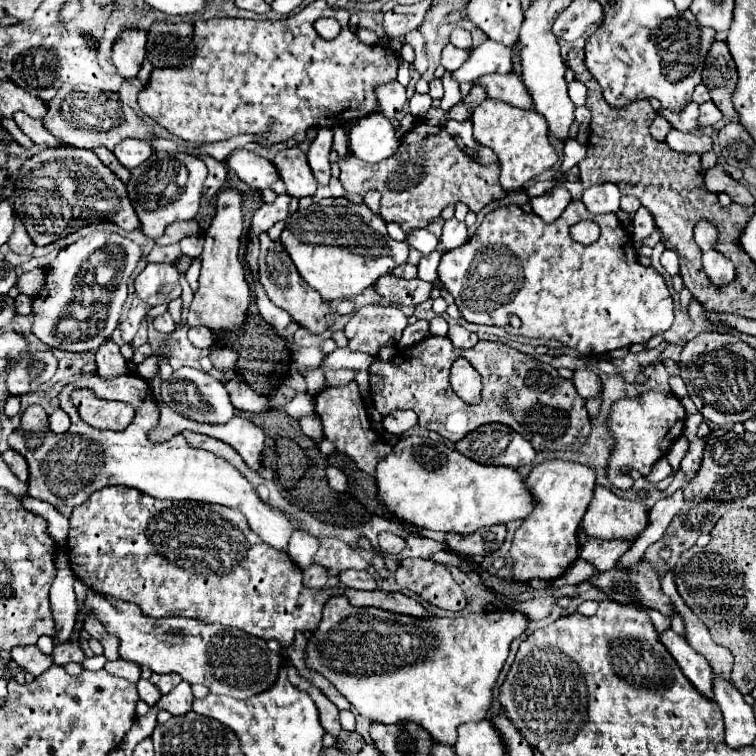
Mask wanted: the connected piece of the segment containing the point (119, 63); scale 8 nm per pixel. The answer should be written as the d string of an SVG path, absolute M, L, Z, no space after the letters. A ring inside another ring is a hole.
M133 27L133 31L121 33L121 39L113 43L113 63L121 77L125 79L137 77L141 63L145 59L145 41L147 33L137 31L137 27Z

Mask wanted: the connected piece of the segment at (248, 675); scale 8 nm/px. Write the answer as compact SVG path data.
M87 591L85 603L77 613L77 621L69 639L79 639L83 621L87 615L97 617L111 635L117 635L121 641L119 653L121 659L133 661L137 665L147 665L153 673L177 673L187 683L201 683L211 693L231 695L235 699L249 699L261 691L273 687L281 657L269 651L267 641L257 639L235 627L209 625L199 619L187 617L145 617L135 603L113 599L97 591Z

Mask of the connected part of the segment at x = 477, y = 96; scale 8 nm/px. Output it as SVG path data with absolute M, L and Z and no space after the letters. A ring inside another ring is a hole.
M473 85L473 89L471 89L471 93L463 99L463 103L467 103L469 107L477 107L483 99L485 99L487 95L481 91L481 87L479 85Z

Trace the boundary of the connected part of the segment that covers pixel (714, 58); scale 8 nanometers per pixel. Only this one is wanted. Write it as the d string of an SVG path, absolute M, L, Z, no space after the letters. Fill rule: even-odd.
M713 41L703 65L703 85L709 87L713 103L731 121L737 121L737 111L731 103L735 83L737 83L737 69L727 43Z

